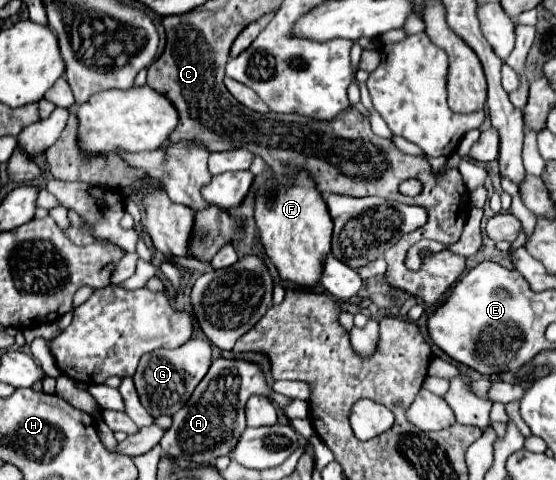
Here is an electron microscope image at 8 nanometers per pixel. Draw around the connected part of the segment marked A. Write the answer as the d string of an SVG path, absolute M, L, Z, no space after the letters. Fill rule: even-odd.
M215 359L189 397L189 403L173 415L173 425L161 439L163 453L193 463L213 463L217 457L229 455L237 445L241 431L247 427L245 403L251 395L269 395L269 385L261 367L239 359Z

